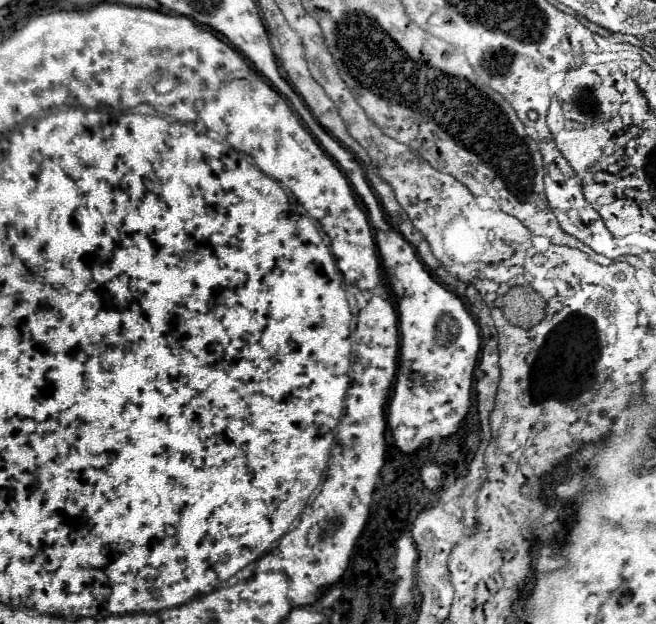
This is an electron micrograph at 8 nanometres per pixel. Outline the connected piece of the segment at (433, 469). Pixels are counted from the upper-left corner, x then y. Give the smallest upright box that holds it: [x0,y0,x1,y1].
[420,464,442,492]

